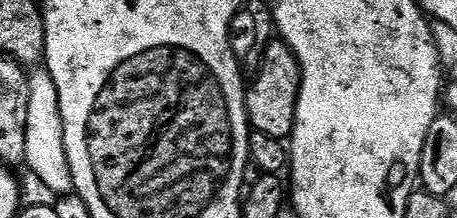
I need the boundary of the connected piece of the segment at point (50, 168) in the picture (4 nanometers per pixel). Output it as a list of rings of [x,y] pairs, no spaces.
[[[36,71],[28,78],[30,87],[30,107],[26,117],[26,155],[27,168],[38,175],[50,190],[58,195],[68,195],[73,192],[72,172],[64,146],[64,124],[60,114],[58,87],[54,87],[54,79],[47,71]]]

